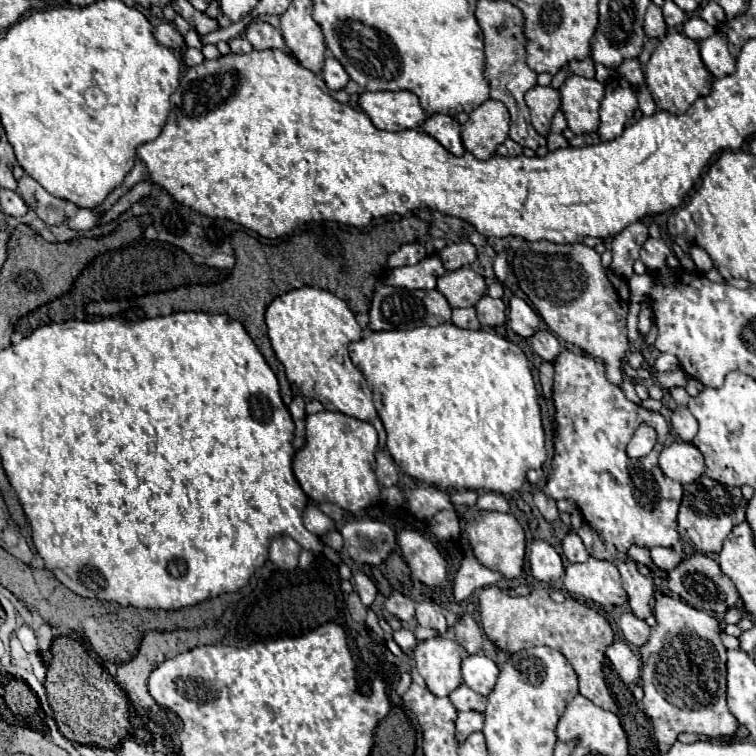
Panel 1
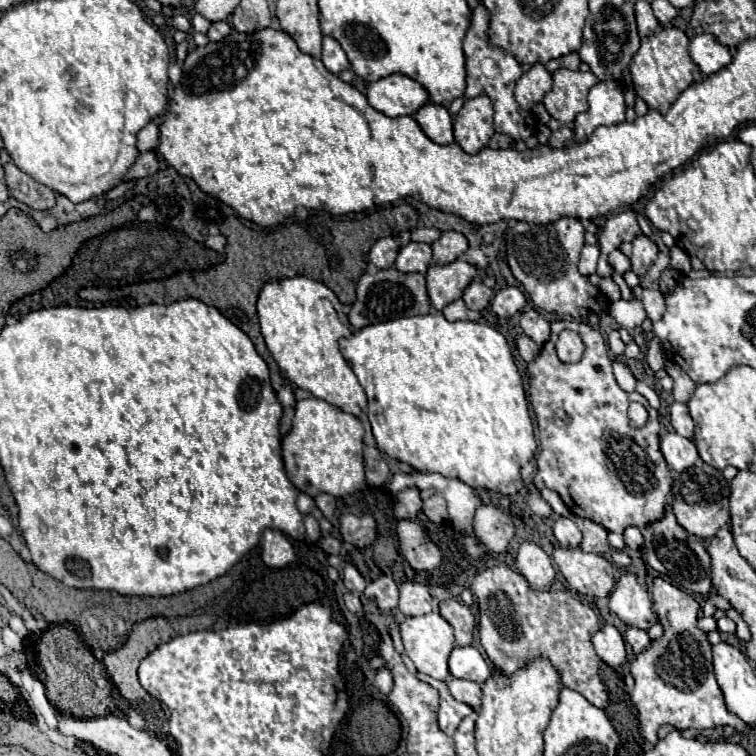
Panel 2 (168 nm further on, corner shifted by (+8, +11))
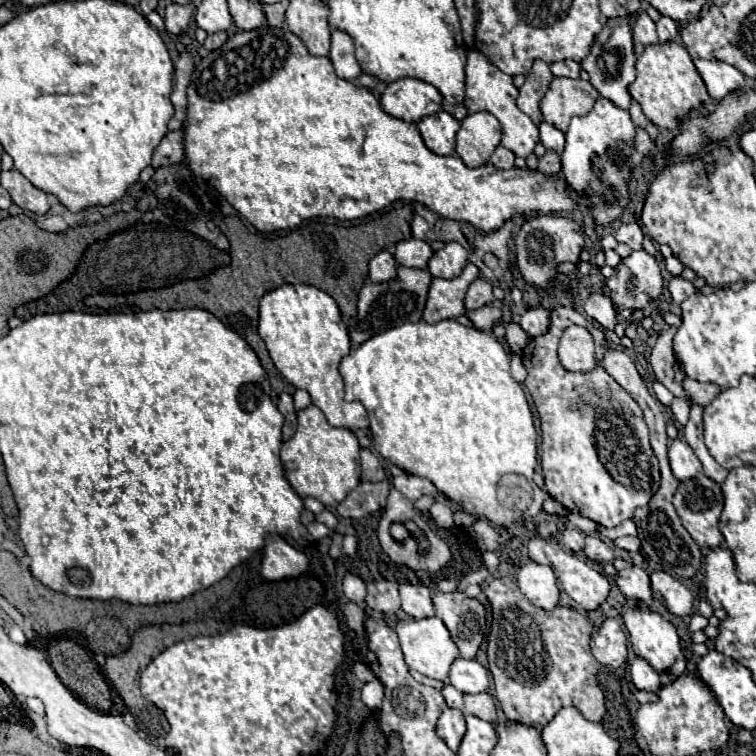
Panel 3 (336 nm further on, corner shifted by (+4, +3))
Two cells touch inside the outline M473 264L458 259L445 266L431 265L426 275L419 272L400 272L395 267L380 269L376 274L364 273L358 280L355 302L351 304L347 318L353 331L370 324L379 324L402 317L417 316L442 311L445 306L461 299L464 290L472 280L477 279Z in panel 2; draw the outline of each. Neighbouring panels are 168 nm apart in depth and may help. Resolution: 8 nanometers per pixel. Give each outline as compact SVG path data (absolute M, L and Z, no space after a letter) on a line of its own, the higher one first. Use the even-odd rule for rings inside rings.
M458 259L445 266L431 265L426 271L426 288L431 309L442 311L445 306L461 299L472 280L477 279L473 264Z
M395 267L380 269L376 274L364 273L358 280L355 302L351 304L347 318L353 331L370 324L379 324L402 317L431 313L425 275L419 272L400 272Z

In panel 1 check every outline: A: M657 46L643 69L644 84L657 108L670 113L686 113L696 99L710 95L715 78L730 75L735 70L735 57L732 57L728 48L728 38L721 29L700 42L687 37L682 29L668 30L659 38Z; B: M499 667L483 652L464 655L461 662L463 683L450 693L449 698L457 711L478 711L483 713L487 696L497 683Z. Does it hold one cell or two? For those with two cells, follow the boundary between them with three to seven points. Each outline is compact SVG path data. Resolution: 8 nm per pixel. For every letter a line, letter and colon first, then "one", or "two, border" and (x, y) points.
A: two, border (699, 42), (698, 47), (701, 60), (714, 78)
B: two, border (463, 683), (475, 690), (486, 696)

